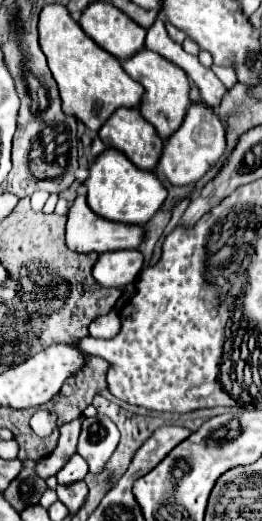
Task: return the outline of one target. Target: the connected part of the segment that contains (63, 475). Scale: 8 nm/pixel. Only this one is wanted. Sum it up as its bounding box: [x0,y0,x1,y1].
[57,455,87,485]

